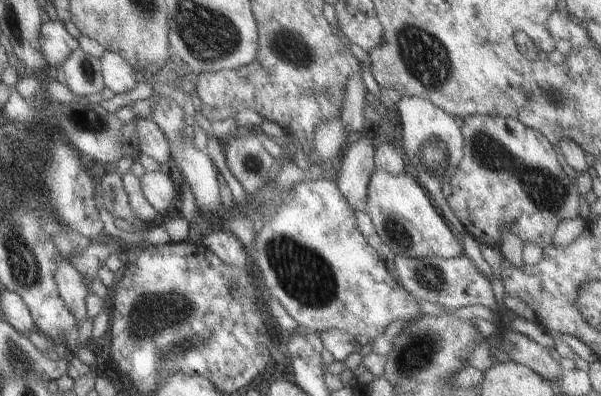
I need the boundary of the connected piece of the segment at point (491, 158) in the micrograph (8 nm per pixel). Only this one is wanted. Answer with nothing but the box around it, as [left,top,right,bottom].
[446,115,580,249]

